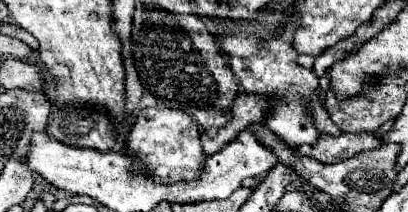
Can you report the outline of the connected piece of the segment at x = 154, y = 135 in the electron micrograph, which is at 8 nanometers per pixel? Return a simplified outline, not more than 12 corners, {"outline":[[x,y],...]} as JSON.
{"outline":[[138,111],[130,155],[162,183],[202,175],[200,127],[184,111]]}

